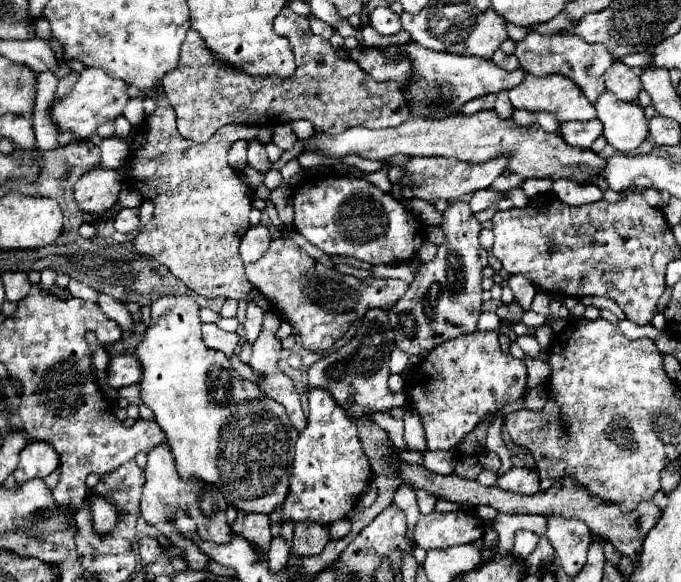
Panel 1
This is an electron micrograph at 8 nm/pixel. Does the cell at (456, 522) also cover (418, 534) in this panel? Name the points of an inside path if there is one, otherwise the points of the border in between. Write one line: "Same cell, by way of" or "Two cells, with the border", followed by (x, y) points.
Same cell, by way of (438, 526)

